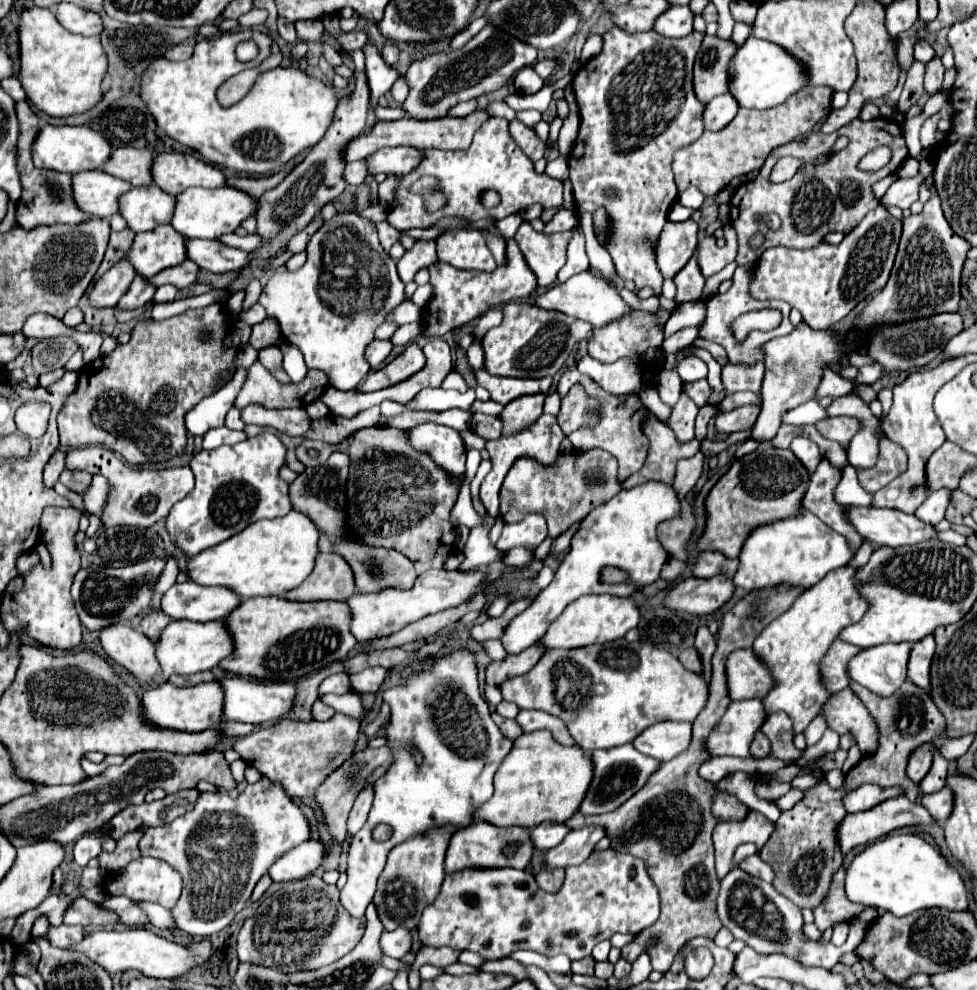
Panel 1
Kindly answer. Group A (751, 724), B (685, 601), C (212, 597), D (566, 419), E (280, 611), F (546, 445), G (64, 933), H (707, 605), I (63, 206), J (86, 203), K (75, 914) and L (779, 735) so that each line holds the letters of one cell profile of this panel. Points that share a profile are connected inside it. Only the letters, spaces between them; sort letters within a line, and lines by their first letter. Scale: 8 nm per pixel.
A
B H
C
D
E
F
G
I
J
K
L

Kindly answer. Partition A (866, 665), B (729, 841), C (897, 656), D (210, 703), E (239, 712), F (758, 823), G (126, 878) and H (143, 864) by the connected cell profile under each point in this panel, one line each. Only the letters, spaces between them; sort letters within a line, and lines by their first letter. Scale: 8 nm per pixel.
A C
B F
D
E
G H

